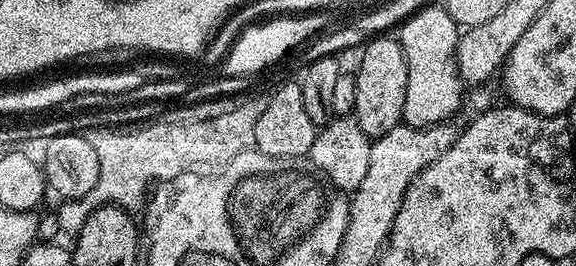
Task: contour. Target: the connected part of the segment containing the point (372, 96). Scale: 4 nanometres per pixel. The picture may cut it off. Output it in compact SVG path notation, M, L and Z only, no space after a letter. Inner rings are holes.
M375 35L362 46L363 54L359 57L359 69L354 70L357 99L353 116L357 119L357 127L365 131L369 138L389 135L393 127L397 127L403 120L405 111L405 91L409 87L409 67L405 63L405 51L398 39L391 35Z

